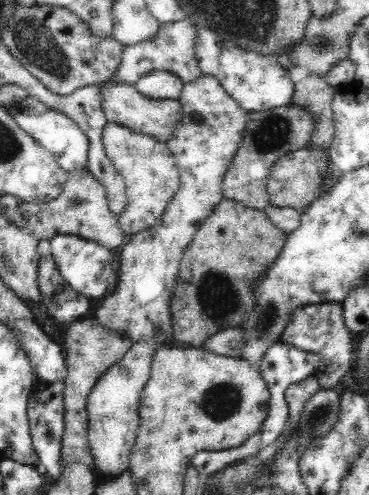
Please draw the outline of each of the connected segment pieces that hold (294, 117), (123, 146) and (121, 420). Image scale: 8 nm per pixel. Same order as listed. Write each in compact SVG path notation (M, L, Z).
M294 103L249 113L246 130L242 134L242 144L236 150L236 154L222 178L224 198L244 203L248 208L258 210L266 208L269 205L266 184L268 184L272 165L282 155L308 146L314 126L316 123L314 123L312 113L302 109L300 105L294 105Z
M110 121L102 129L102 142L106 156L125 182L127 204L118 216L120 229L129 237L154 226L179 187L177 162L168 145L152 135L138 133Z
M154 339L135 342L122 360L97 378L87 398L88 446L95 473L116 478L129 468L129 454L139 428L140 394L150 378L152 356L160 345Z

